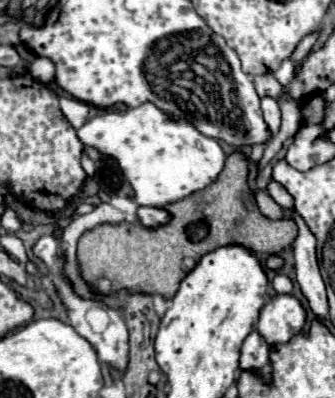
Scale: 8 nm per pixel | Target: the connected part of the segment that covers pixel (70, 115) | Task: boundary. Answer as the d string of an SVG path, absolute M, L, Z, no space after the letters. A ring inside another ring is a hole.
M61 97L61 112L65 115L65 119L73 125L73 129L79 129L87 121L89 106L73 97Z

